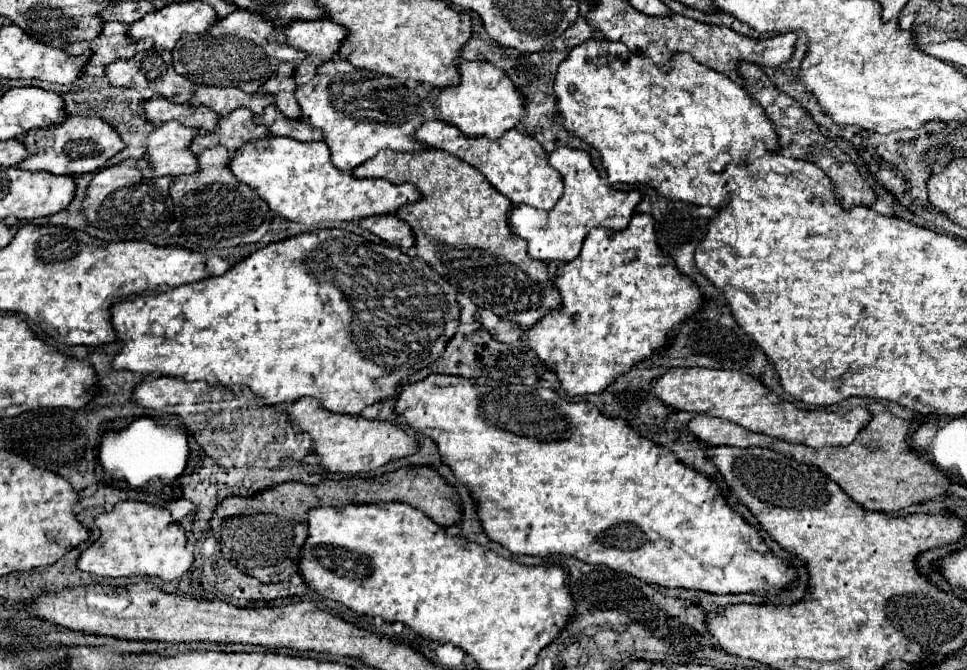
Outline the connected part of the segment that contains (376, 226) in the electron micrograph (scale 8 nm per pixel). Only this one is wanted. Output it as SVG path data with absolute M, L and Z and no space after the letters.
M394 214L392 216L364 218L364 220L360 220L360 226L374 232L376 236L380 236L382 240L386 240L392 246L402 246L404 242L406 242L406 250L410 250L414 246L412 228Z

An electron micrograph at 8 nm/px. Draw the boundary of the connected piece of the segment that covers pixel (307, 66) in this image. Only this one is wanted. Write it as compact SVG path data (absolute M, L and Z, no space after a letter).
M328 18L322 20L296 20L284 28L286 42L302 48L306 58L296 68L294 82L306 84L316 76L316 68L338 54L338 46L348 38L348 30L340 24L332 24Z

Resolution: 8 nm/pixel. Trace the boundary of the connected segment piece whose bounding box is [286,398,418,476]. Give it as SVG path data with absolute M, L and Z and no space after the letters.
M300 398L290 408L286 408L286 412L290 414L292 422L300 424L300 428L310 434L312 442L316 444L312 456L318 458L322 466L328 468L330 472L338 472L344 476L366 474L392 460L418 452L418 442L412 436L408 436L402 428L398 428L396 424L368 420L362 416L334 414L312 398Z

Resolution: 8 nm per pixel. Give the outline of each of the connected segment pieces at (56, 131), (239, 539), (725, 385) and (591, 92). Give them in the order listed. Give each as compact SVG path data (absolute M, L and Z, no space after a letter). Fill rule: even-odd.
M68 116L64 124L50 126L44 130L30 130L22 142L26 144L30 156L18 166L22 170L46 170L50 174L84 174L100 170L106 160L124 150L124 142L108 122L98 116Z
M406 466L400 468L396 472L384 474L380 482L376 480L322 480L316 486L306 486L302 482L284 482L278 484L274 488L266 488L250 498L238 498L238 496L230 496L226 498L218 510L214 512L214 518L210 522L212 532L216 536L216 540L226 546L224 558L232 560L236 564L236 568L240 568L244 574L250 574L254 578L258 578L260 582L280 582L280 580L290 580L294 574L298 574L300 568L300 548L304 546L306 538L308 538L308 510L316 508L316 506L344 506L344 504L364 504L364 502L406 502L418 510L422 510L426 516L430 516L434 522L438 522L440 526L454 526L460 522L462 518L462 500L458 496L458 492L448 486L448 482L438 474L436 468L430 466Z
M684 368L684 370L670 370L662 378L654 382L654 390L660 400L668 406L684 412L694 414L708 414L724 420L732 420L746 430L760 432L772 438L780 438L786 442L806 444L812 448L822 446L848 446L854 442L856 434L872 420L872 412L868 408L854 408L850 412L832 412L832 418L824 418L824 410L816 410L816 420L812 412L812 422L806 420L806 412L802 414L798 408L786 408L784 402L766 402L764 398L770 394L766 386L750 374L730 372L730 370L710 370L710 368ZM798 414L798 416L796 416Z
M588 40L580 46L576 46L568 58L560 64L558 74L556 74L556 84L554 84L554 92L556 92L556 106L560 110L560 122L564 124L564 128L568 132L572 132L574 136L578 136L580 140L588 142L590 146L594 146L600 156L602 162L608 170L610 182L624 182L624 184L650 184L656 186L656 190L666 196L666 198L676 198L676 200L684 200L684 202L692 202L698 206L712 206L712 208L724 208L728 204L728 178L730 172L736 166L744 166L744 160L748 158L758 158L766 152L778 152L780 150L780 142L778 142L778 132L776 128L770 124L770 118L766 116L764 108L736 82L732 82L726 74L714 72L708 66L696 62L692 58L692 54L674 54L672 58L672 68L664 70L664 68L652 68L650 60L644 60L636 54L632 54L624 44L620 42L608 42L608 40Z

